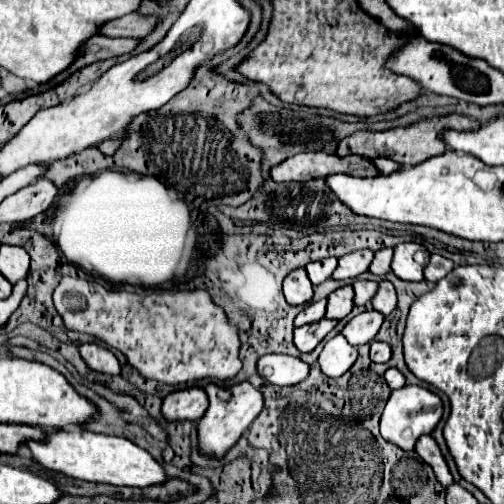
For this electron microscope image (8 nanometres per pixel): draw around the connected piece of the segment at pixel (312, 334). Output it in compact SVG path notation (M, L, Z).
M324 317L322 321L296 327L296 329L294 329L294 345L296 345L302 353L312 351L312 349L336 327L336 323L338 323L336 319L326 319L326 317Z

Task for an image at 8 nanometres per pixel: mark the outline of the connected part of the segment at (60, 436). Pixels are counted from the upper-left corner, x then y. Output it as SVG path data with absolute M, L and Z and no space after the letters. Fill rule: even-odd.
M58 429L56 433L46 433L44 441L24 441L24 447L30 449L32 459L42 467L64 473L72 479L84 479L92 483L110 483L110 485L130 485L130 487L148 487L154 483L164 483L166 475L160 463L140 447L136 447L126 437L114 437L92 431L78 429Z

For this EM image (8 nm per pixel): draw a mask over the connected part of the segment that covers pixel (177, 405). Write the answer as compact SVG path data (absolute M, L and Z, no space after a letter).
M190 387L170 393L162 401L162 415L166 421L198 421L208 409L208 397L204 389Z

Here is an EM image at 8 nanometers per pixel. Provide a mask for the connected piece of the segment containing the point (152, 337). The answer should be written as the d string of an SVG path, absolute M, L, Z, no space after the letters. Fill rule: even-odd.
M64 277L60 285L54 291L54 307L60 313L64 327L68 331L78 331L92 335L106 343L112 349L118 349L126 355L128 363L144 377L144 379L154 379L160 383L168 385L180 385L188 383L194 379L218 379L218 381L230 381L238 375L242 369L240 361L240 331L236 325L232 325L224 313L222 307L218 307L210 293L204 289L192 289L192 291L164 291L164 293L152 293L152 295L138 295L138 293L128 293L128 291L110 291L104 289L96 281L86 281L86 279L74 279L74 277ZM224 317L226 321L226 345L216 345L214 339L218 337L216 327L208 327L206 321L220 321Z

